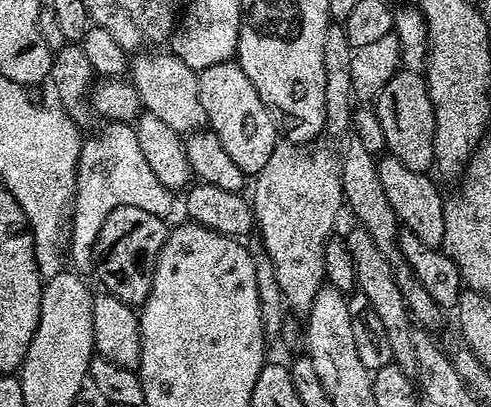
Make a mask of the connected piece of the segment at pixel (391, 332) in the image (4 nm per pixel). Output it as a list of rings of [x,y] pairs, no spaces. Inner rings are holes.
[[[352,226],[346,235],[346,243],[356,271],[356,287],[366,298],[370,298],[370,306],[374,306],[375,312],[378,313],[378,319],[382,321],[382,327],[386,329],[386,335],[390,341],[390,354],[392,363],[397,364],[406,375],[415,377],[416,375],[416,355],[414,354],[414,321],[408,314],[408,307],[402,298],[402,290],[398,288],[398,282],[394,278],[394,270],[378,250],[374,238],[363,226]]]

